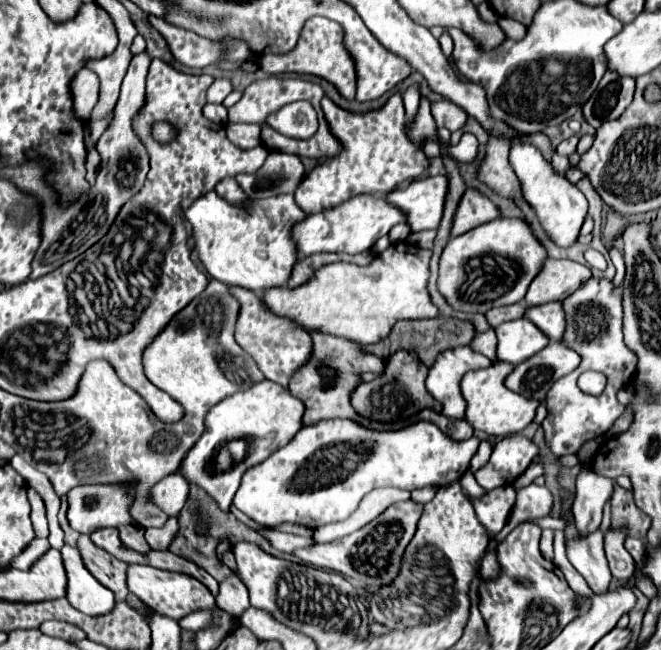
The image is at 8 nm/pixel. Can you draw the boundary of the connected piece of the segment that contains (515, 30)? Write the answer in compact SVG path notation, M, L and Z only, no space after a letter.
M500 17L498 25L510 39L522 39L522 35L526 35L526 25L522 25L510 17Z

